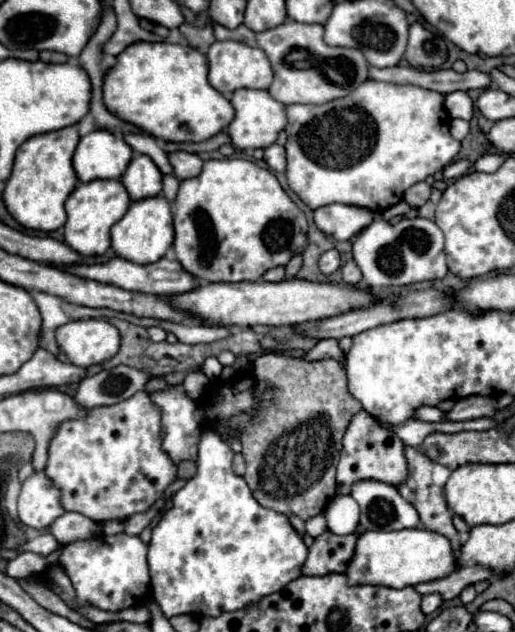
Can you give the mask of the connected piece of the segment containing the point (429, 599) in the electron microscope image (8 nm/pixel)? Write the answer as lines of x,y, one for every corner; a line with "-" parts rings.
433,592
433,594
425,594
425,596
423,596
423,604
421,604
421,608
423,608
425,614
431,614
431,612
435,612
435,610
439,608
441,602
443,602
443,596
441,596
441,594
437,594
437,592

